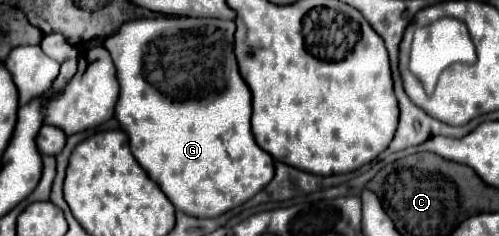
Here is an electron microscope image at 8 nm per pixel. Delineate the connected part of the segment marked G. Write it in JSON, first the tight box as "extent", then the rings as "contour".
{"extent":[105,17,275,217],"contour":[[[157,17],[157,19],[139,19],[139,21],[129,21],[121,25],[121,29],[105,39],[105,47],[111,53],[111,59],[117,69],[117,81],[119,81],[119,99],[115,105],[115,119],[119,121],[121,129],[129,137],[129,147],[131,153],[135,155],[137,163],[145,169],[149,179],[153,179],[163,193],[169,197],[169,201],[175,205],[177,211],[183,211],[193,217],[217,217],[223,215],[245,201],[249,201],[255,193],[259,193],[271,179],[275,171],[275,161],[265,153],[251,135],[251,93],[245,81],[239,75],[237,69],[237,59],[233,53],[233,33],[235,33],[235,23],[233,21],[221,21],[221,19],[201,19],[201,17]]]}

